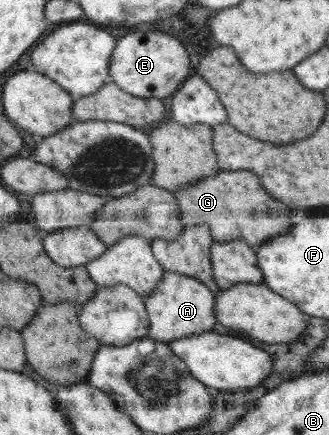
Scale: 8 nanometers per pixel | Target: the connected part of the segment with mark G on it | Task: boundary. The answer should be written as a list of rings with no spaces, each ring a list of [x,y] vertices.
[[[220,170],[211,177],[204,177],[188,185],[188,187],[184,187],[184,189],[180,189],[180,191],[175,191],[174,196],[180,207],[182,224],[191,226],[197,223],[208,223],[211,227],[210,234],[214,243],[223,244],[232,240],[243,240],[249,245],[249,248],[256,251],[259,246],[263,246],[263,243],[273,240],[275,235],[287,231],[289,225],[291,225],[289,207],[275,201],[273,197],[269,197],[267,191],[259,185],[259,177],[253,175],[251,171],[235,171],[235,173],[231,173],[231,171]]]

